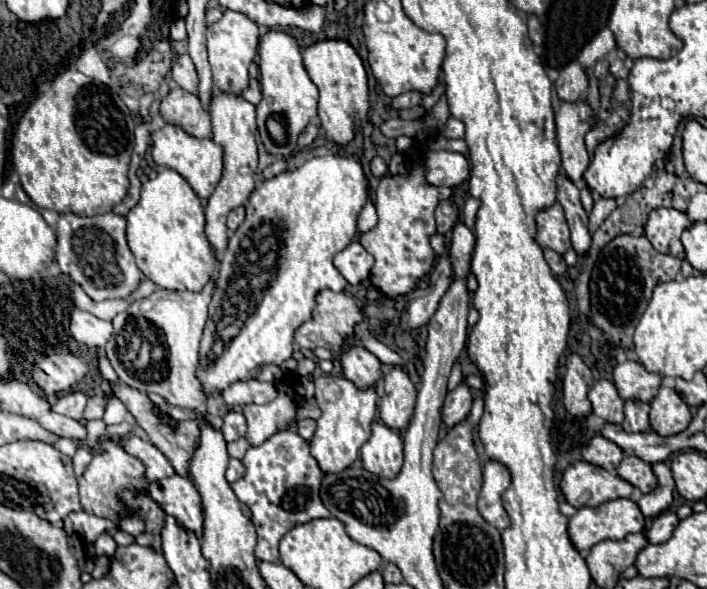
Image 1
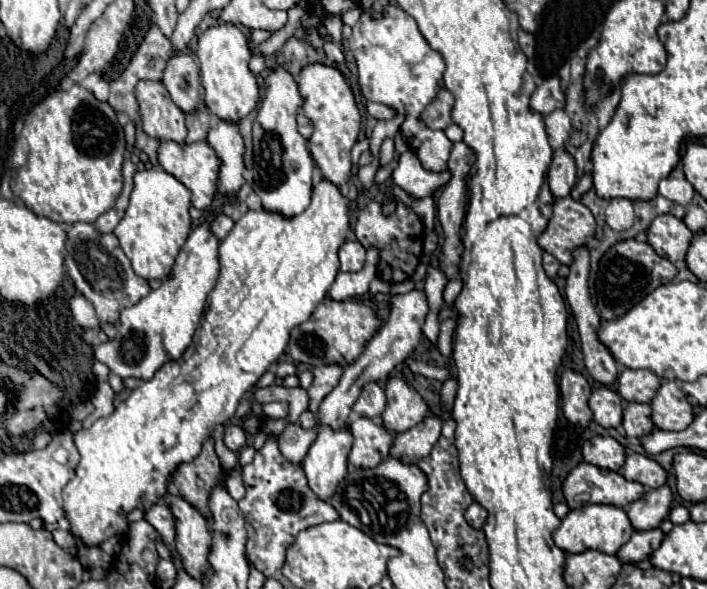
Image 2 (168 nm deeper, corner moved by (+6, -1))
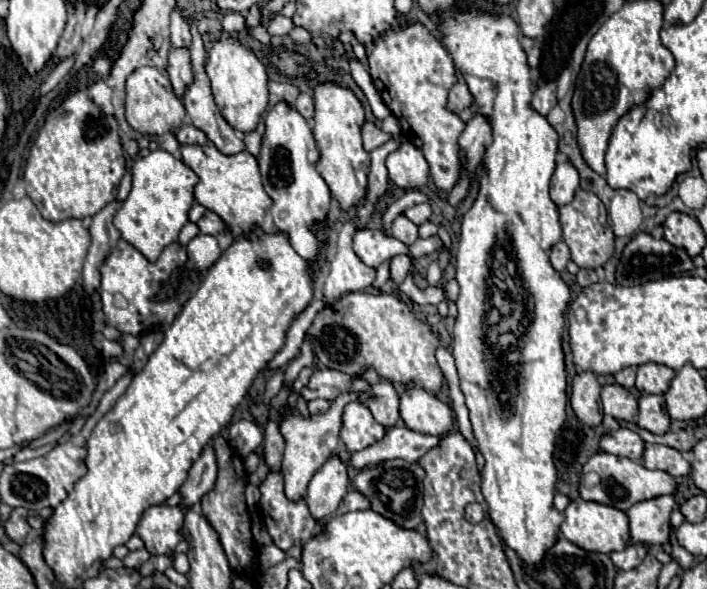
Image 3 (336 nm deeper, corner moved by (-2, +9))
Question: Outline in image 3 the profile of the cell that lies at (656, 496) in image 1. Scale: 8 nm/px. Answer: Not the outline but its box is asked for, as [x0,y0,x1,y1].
[628,493,674,545]

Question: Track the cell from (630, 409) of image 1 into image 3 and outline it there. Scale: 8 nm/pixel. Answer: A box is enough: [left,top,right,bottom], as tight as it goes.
[638,395,670,433]

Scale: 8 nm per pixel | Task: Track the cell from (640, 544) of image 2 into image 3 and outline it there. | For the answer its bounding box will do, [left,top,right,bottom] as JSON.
[610,543,648,571]

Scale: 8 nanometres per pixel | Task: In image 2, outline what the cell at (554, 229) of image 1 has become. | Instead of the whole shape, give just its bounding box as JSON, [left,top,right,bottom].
[538,197,596,265]

